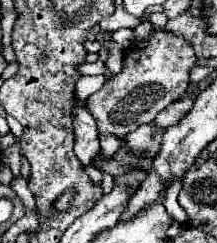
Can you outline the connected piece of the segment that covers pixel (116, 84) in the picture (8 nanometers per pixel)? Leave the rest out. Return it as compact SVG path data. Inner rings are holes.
M154 30L146 46L138 46L134 42L124 50L122 72L108 80L102 90L92 94L86 108L94 116L100 132L110 132L116 138L124 138L130 130L152 122L160 110L186 94L190 84L190 68L194 64L194 48L184 36L168 30Z

